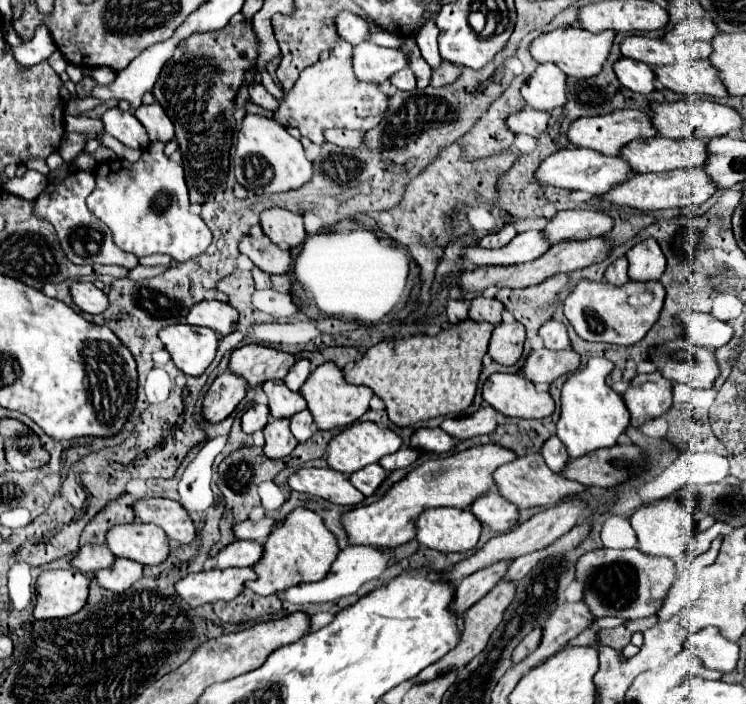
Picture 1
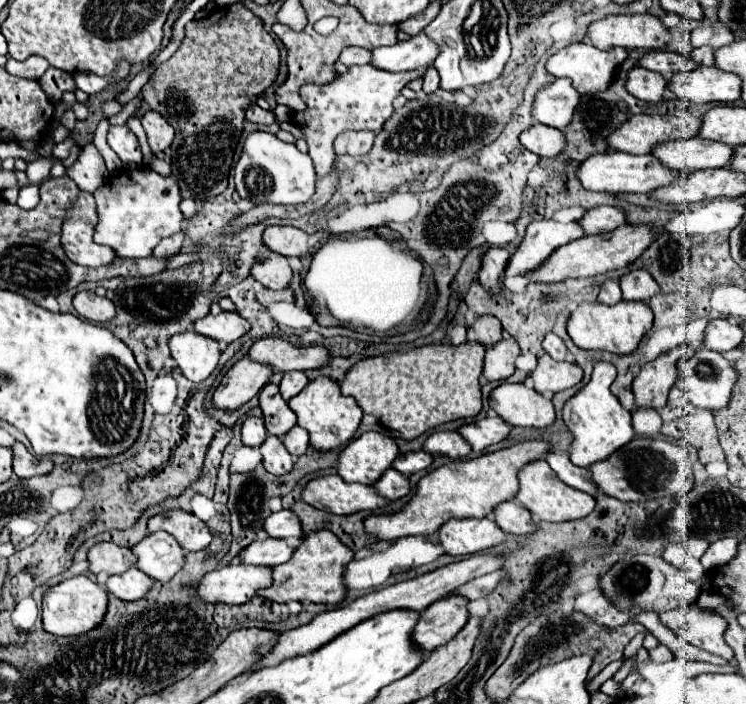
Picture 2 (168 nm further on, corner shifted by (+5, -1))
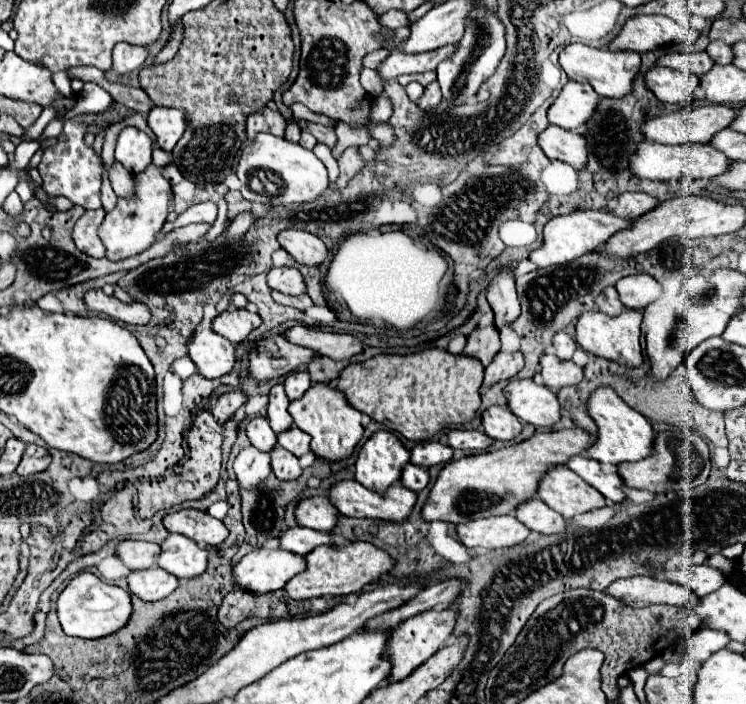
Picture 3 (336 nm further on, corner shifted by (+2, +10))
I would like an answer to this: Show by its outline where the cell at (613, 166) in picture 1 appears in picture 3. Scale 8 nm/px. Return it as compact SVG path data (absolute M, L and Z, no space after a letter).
M642 142L640 150L630 158L630 170L638 178L648 180L682 180L682 178L716 178L726 172L730 160L716 152L710 144L688 144L688 146L666 146L666 144L648 144Z

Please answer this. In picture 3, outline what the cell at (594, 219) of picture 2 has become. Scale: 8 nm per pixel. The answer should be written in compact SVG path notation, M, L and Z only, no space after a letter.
M626 192L626 194L618 196L618 206L612 210L612 214L622 216L622 218L630 218L630 220L636 220L638 216L644 216L646 212L654 210L658 202L660 200L656 196L650 196L650 194Z

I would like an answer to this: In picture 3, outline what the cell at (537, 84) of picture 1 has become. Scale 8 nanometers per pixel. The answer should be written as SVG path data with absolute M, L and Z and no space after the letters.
M568 82L556 102L548 110L550 124L556 124L564 130L573 130L577 134L586 133L586 122L594 116L594 108L598 106L598 94L590 88L590 84Z

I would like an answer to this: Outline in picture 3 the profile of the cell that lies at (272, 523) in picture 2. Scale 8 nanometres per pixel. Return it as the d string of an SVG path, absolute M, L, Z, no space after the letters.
M314 496L306 498L296 508L296 520L300 526L332 532L338 522L338 508L330 502L328 496Z

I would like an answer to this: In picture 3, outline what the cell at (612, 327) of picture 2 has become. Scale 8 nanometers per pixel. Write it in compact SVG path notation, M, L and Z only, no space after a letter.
M598 310L586 312L576 322L576 340L582 350L588 354L612 360L626 368L638 368L644 362L642 348L640 348L640 324L642 324L642 312L636 310L624 310L620 316L610 318Z

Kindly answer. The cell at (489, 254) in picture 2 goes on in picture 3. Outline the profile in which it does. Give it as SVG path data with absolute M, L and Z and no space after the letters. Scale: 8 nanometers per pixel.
M504 270L500 272L488 286L488 302L494 310L494 324L500 330L502 326L512 324L518 318L520 302L516 296L514 272Z

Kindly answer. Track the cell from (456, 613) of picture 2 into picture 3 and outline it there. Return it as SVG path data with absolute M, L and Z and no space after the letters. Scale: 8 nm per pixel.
M432 608L432 610L426 610L418 616L404 620L402 624L398 624L398 628L392 630L392 636L390 636L386 652L384 652L384 656L392 660L388 682L400 682L400 680L408 678L420 664L424 664L432 654L436 654L444 646L444 642L450 638L450 632L454 630L454 622L456 622L454 608L450 608L450 610Z

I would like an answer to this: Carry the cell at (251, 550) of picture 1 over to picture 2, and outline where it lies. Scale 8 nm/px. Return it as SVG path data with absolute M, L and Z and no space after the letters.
M263 539L263 541L255 541L251 545L247 545L237 557L235 563L247 563L247 565L281 565L285 561L291 559L293 547L287 545L283 539Z

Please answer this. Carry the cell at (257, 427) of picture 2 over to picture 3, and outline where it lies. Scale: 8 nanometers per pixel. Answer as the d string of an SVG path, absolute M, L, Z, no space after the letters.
M256 416L248 422L246 434L250 438L250 444L262 452L272 452L272 448L276 446L276 434L270 428L268 420L262 416Z

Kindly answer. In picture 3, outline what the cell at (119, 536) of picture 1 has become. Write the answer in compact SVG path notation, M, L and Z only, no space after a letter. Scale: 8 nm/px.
M170 534L162 544L158 566L180 580L196 578L208 568L208 552L182 534Z

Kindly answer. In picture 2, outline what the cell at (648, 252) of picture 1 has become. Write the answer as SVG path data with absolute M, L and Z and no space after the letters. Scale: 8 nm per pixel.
M635 269L621 275L621 291L627 301L649 301L659 291L659 285L647 269Z

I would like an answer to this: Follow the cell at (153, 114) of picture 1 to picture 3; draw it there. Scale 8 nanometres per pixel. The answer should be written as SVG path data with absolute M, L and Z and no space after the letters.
M154 106L148 114L148 126L156 134L158 146L172 152L186 130L186 116L176 108Z

